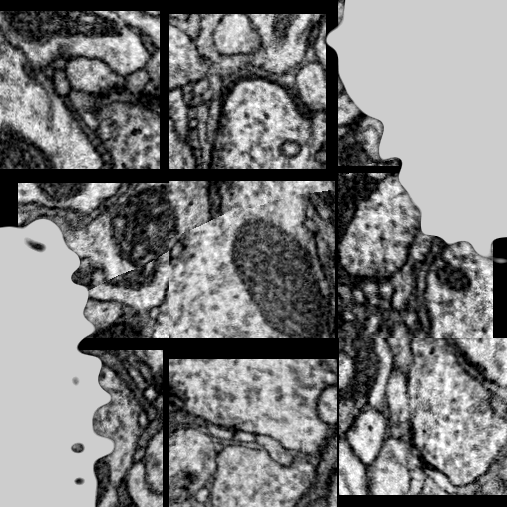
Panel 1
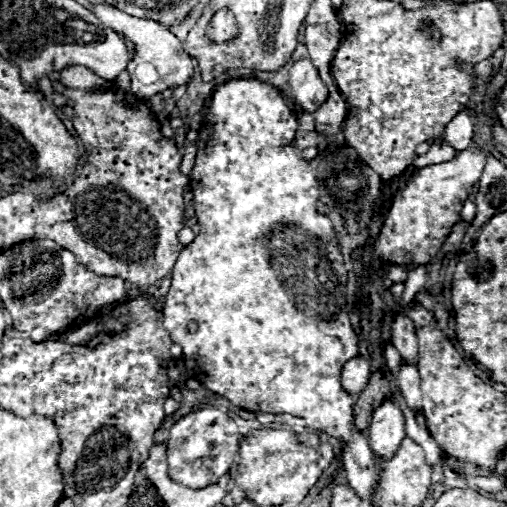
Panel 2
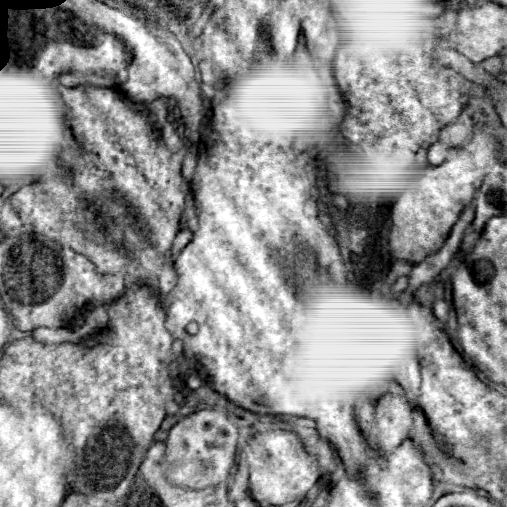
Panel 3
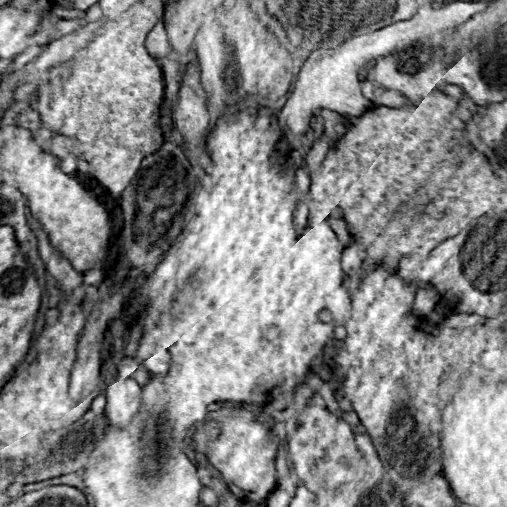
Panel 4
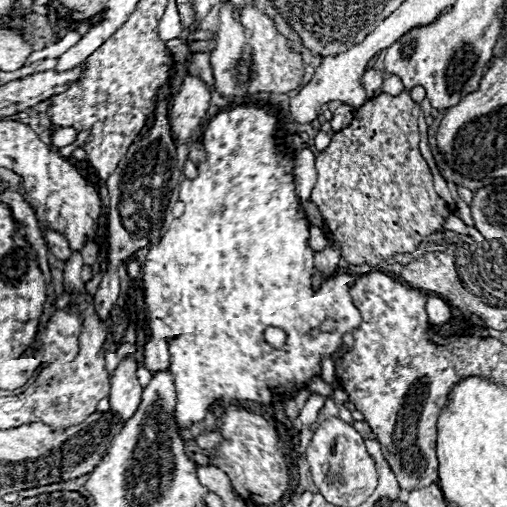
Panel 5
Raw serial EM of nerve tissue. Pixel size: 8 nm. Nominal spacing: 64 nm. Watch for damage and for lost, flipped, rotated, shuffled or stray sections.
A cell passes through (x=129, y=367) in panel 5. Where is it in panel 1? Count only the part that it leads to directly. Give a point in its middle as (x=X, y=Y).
(x=368, y=431)

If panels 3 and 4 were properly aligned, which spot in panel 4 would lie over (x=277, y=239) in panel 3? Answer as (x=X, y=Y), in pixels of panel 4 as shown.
(x=217, y=253)

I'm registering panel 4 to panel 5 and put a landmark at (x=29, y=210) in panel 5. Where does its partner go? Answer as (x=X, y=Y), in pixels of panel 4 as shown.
(x=33, y=234)

